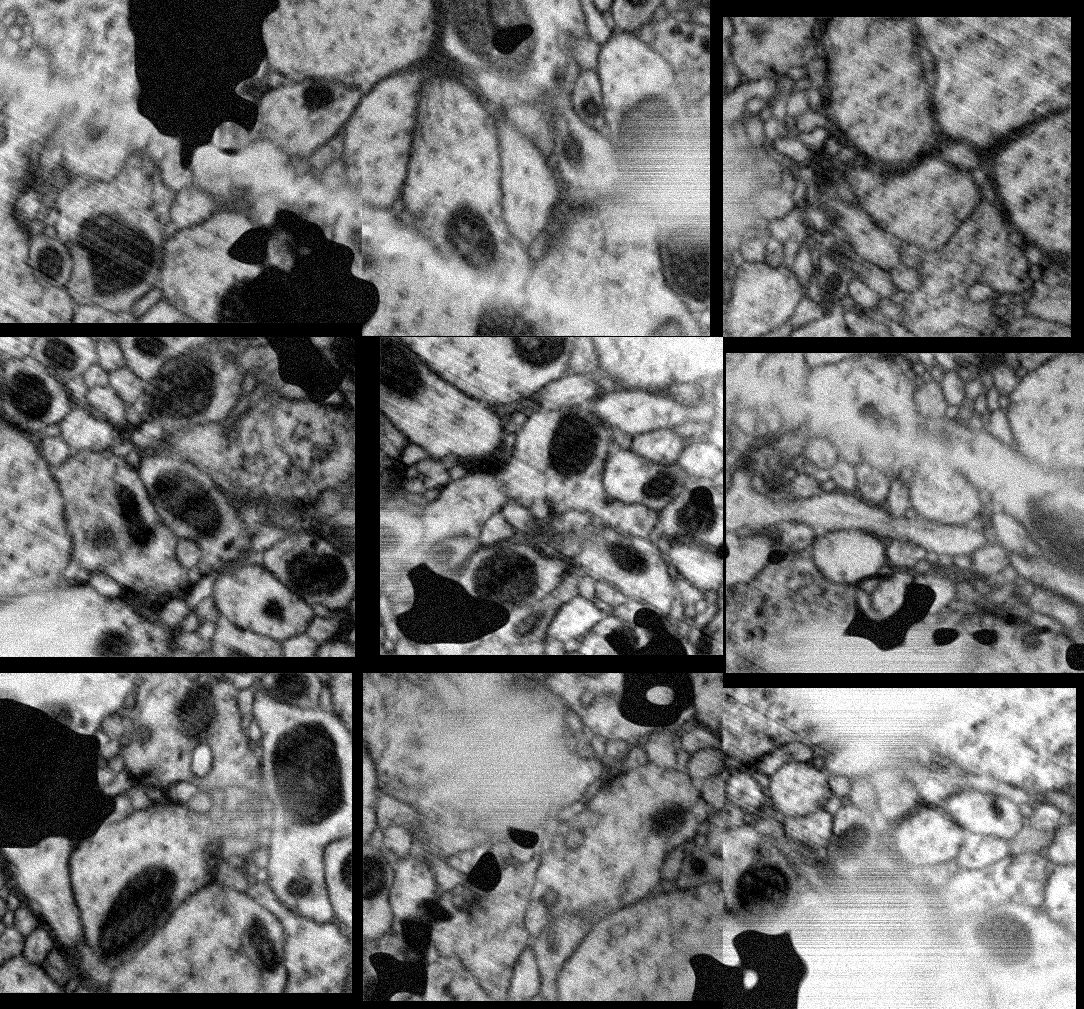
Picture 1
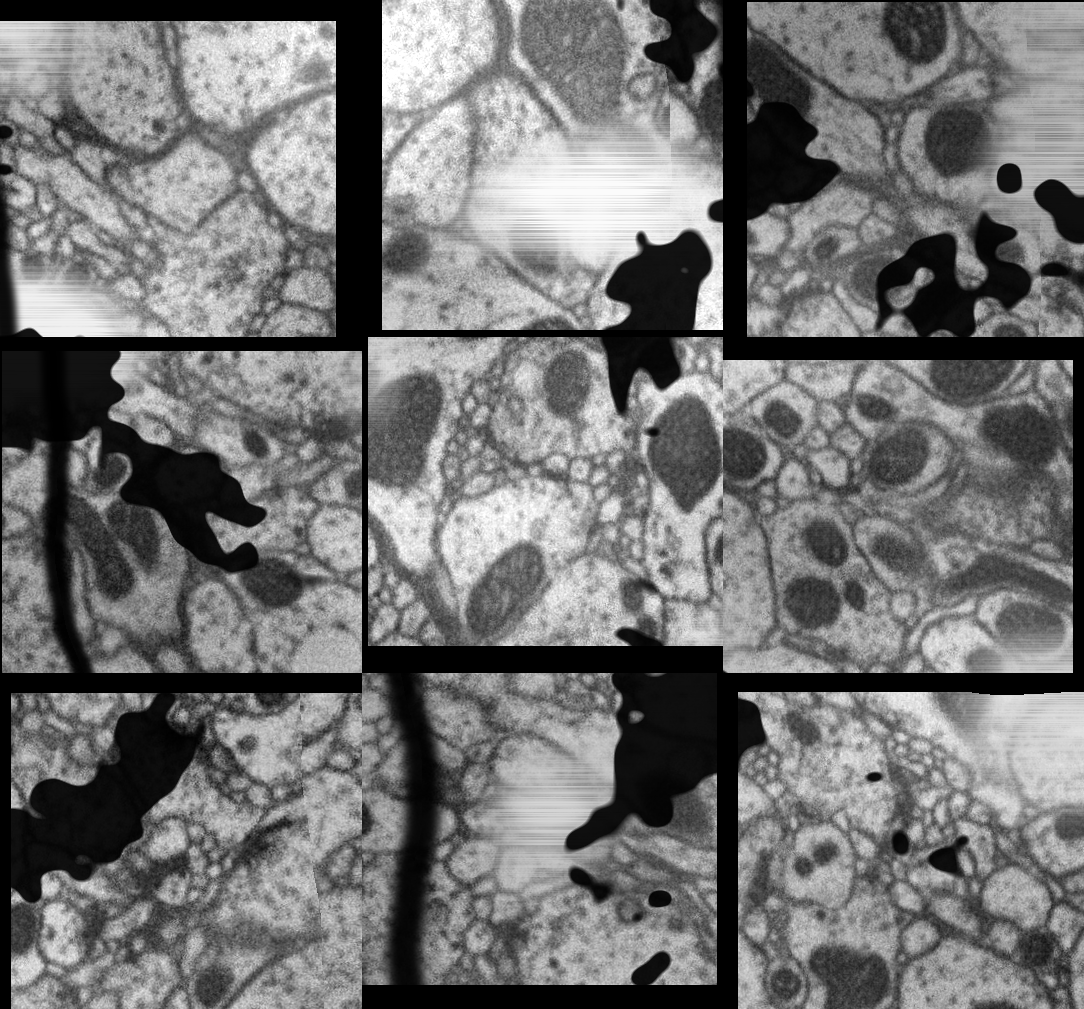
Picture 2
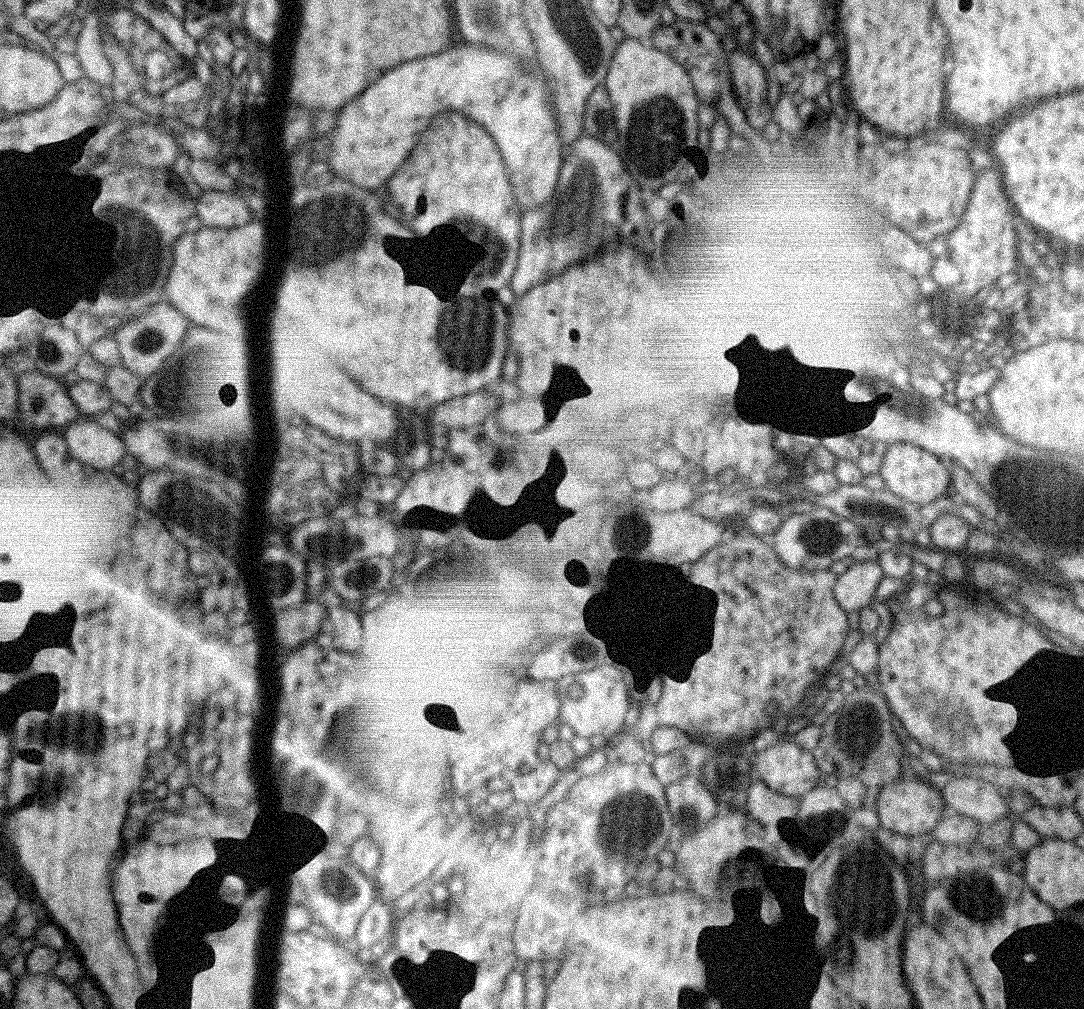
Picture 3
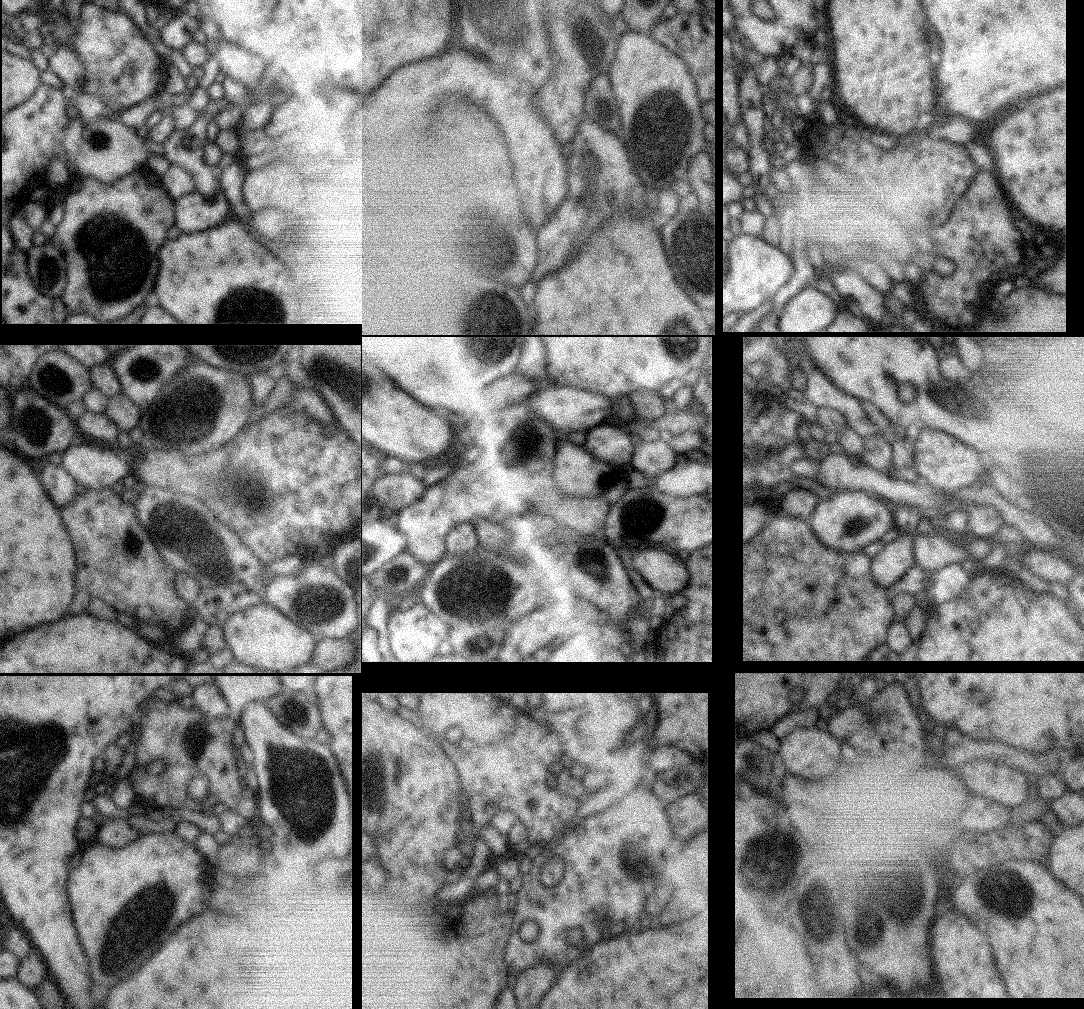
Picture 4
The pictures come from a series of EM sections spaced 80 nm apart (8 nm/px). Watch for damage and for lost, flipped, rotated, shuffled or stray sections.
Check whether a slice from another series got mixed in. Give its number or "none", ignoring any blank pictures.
none

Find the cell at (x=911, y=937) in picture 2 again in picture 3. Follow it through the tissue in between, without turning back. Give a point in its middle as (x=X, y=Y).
(x=225, y=210)

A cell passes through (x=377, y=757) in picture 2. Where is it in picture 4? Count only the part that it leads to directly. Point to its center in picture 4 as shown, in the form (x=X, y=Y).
(x=653, y=459)

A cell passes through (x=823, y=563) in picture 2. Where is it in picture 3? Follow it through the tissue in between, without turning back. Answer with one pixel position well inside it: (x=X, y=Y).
(x=131, y=543)

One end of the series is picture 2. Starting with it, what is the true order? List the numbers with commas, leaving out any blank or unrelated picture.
2, 1, 4, 3

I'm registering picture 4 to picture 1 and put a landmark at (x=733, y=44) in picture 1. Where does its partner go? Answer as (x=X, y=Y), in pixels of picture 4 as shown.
(x=731, y=17)

